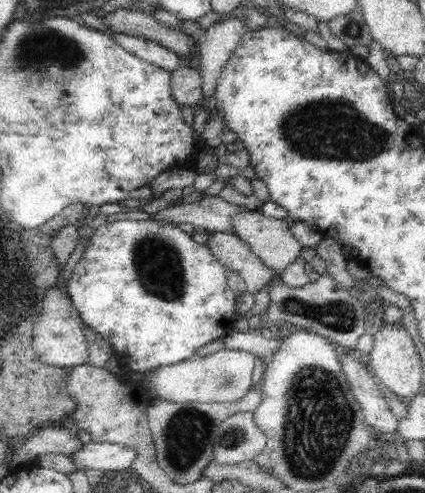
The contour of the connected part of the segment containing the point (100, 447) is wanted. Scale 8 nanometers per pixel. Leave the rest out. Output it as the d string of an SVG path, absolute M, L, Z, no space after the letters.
M89 442L70 454L70 461L75 471L90 470L102 472L122 472L129 474L134 457L134 450L127 450L124 446L107 444L105 442Z

